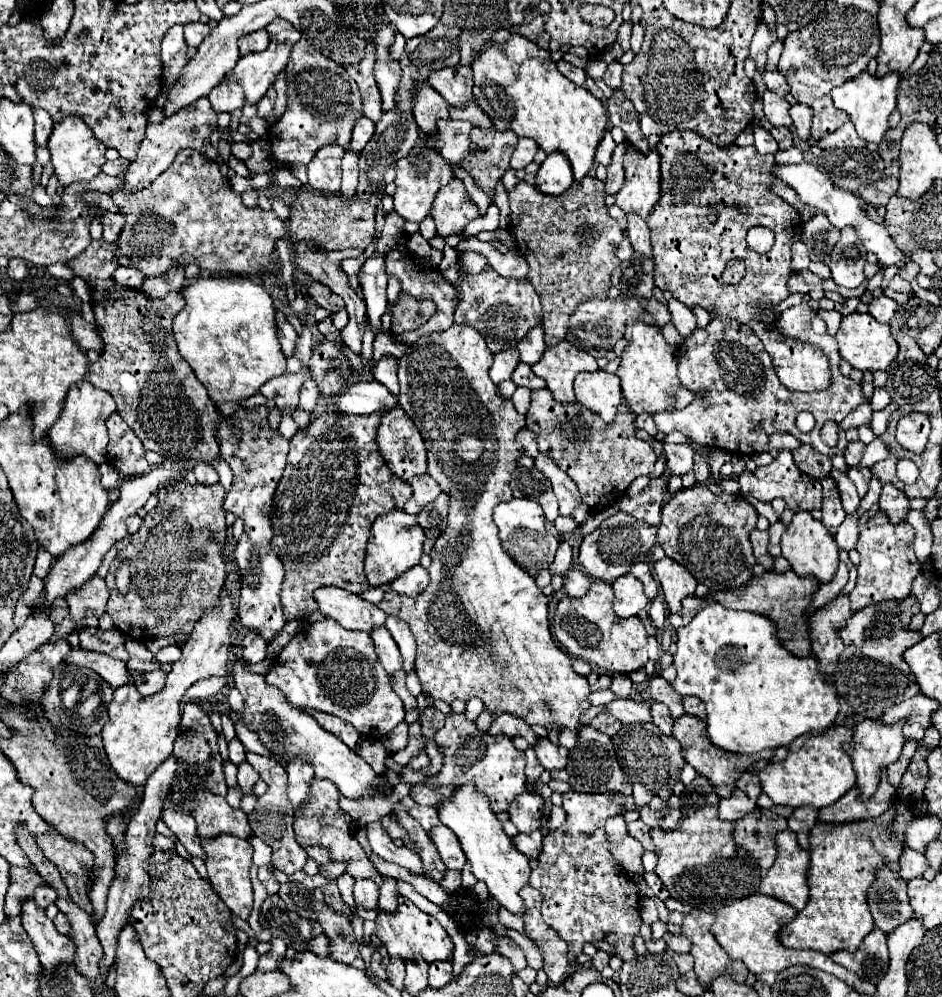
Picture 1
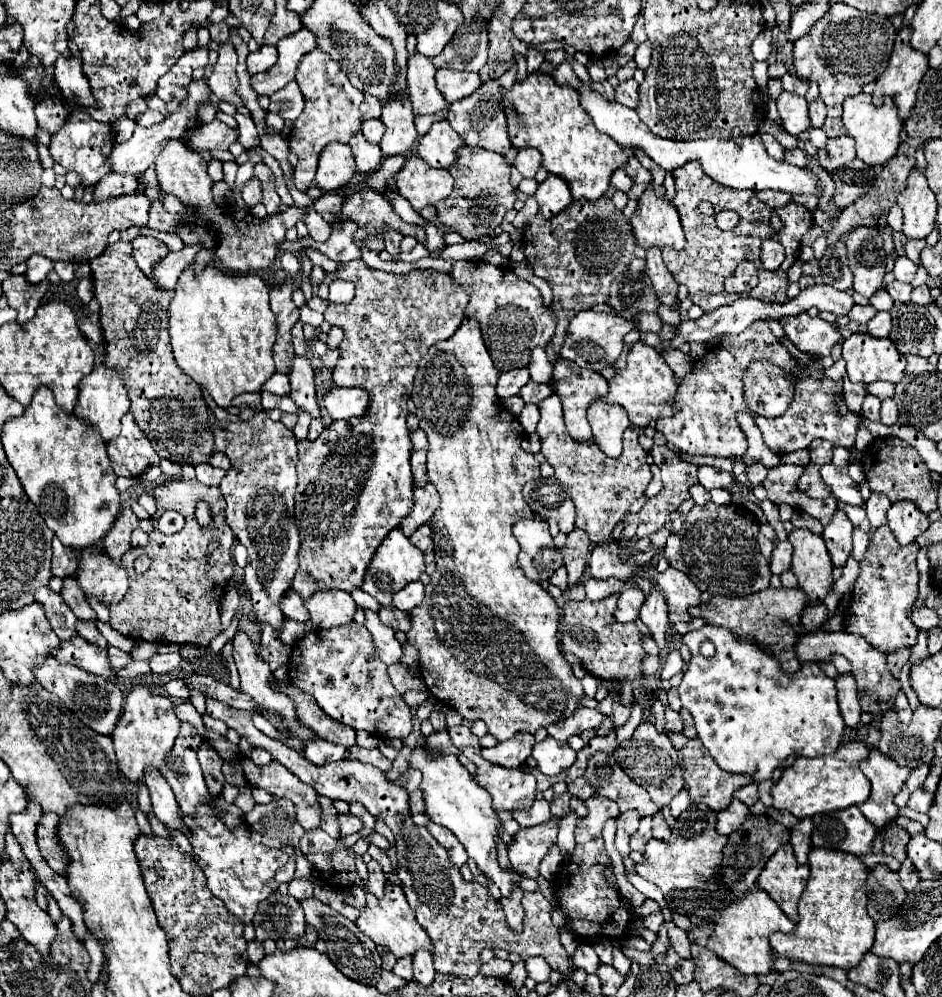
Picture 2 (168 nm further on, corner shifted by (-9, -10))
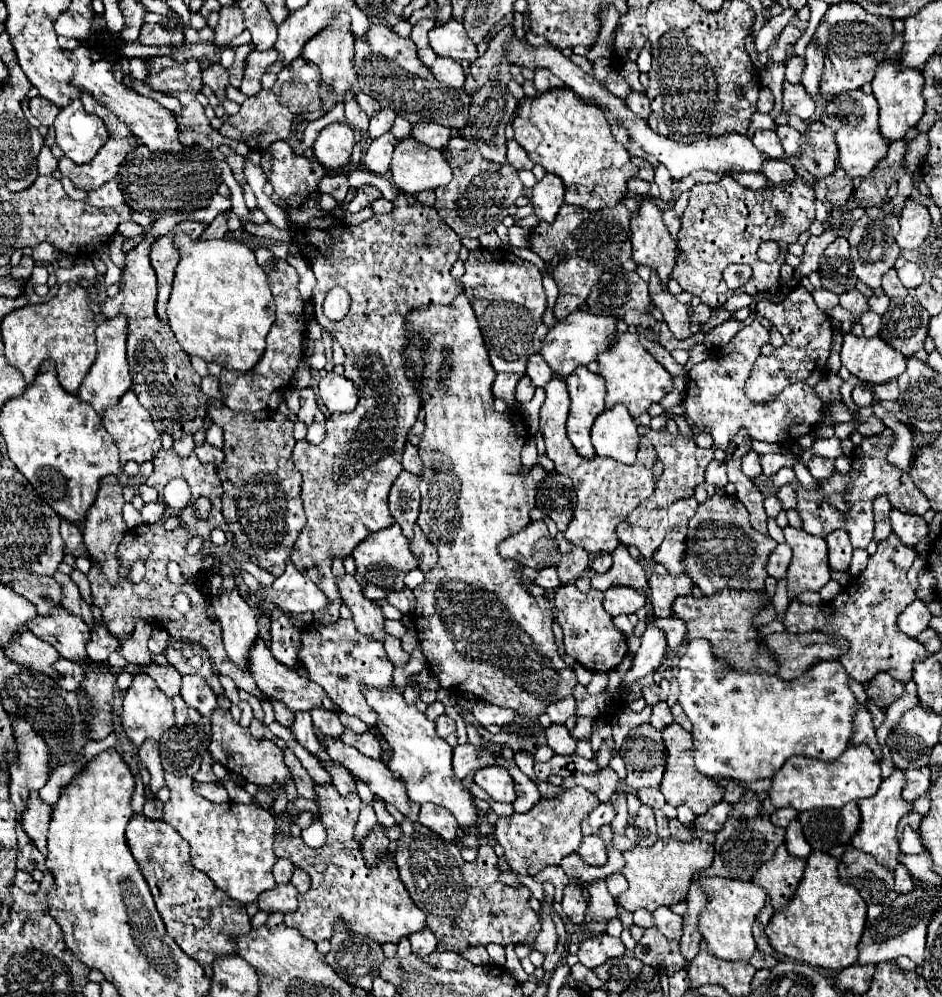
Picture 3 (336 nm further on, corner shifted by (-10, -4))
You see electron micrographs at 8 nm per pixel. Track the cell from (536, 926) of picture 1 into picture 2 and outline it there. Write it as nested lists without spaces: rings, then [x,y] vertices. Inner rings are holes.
[[[206,699],[206,711],[214,719],[222,719],[230,729],[238,731],[242,739],[246,739],[252,747],[266,749],[274,761],[282,763],[286,769],[290,769],[300,781],[312,785],[320,795],[326,795],[330,799],[342,799],[346,803],[362,803],[376,819],[384,821],[394,837],[396,837],[396,851],[398,851],[398,877],[404,883],[404,895],[408,899],[408,905],[414,909],[418,923],[428,931],[432,943],[434,943],[434,967],[442,975],[452,977],[474,977],[482,965],[480,951],[486,947],[498,947],[506,951],[518,953],[522,959],[542,955],[550,967],[566,977],[570,973],[570,957],[560,943],[560,931],[552,923],[552,903],[538,891],[524,893],[522,907],[526,911],[524,917],[524,931],[512,933],[508,931],[504,923],[504,913],[498,901],[492,899],[490,891],[482,887],[476,881],[464,881],[458,867],[450,863],[448,853],[444,847],[432,839],[426,827],[416,827],[410,815],[410,803],[408,803],[408,791],[398,785],[396,781],[390,781],[382,771],[376,767],[368,767],[356,761],[340,761],[340,763],[328,763],[324,767],[316,767],[304,759],[298,751],[290,749],[278,739],[272,739],[258,731],[252,723],[250,711],[234,709],[226,703]]]

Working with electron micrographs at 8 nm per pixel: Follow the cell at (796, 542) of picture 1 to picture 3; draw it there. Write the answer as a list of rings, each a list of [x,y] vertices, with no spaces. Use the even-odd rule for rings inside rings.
[[[789,525],[783,529],[783,533],[785,543],[789,543],[793,549],[793,559],[787,571],[789,597],[797,599],[797,595],[803,591],[819,591],[831,579],[825,539]]]

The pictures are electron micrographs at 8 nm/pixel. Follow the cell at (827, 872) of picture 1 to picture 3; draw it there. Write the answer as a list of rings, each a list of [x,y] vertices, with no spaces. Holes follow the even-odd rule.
[[[813,851],[809,855],[807,869],[791,901],[783,909],[775,911],[769,925],[765,927],[769,945],[777,953],[799,963],[833,971],[851,967],[857,961],[857,941],[861,939],[865,927],[867,903],[851,883],[845,885],[839,881],[837,867],[839,861],[827,853]]]

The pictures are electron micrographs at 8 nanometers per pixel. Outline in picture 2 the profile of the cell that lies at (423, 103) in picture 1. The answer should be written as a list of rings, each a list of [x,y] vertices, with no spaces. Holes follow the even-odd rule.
[[[420,53],[410,55],[408,59],[408,89],[414,113],[422,115],[440,115],[446,109],[446,99],[436,87],[434,81],[436,67],[432,61]]]

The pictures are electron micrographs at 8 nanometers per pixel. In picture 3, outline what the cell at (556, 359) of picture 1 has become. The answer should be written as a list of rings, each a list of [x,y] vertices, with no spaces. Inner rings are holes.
[[[587,367],[577,369],[569,377],[565,377],[571,395],[571,411],[567,419],[567,435],[577,453],[583,459],[593,459],[595,449],[591,445],[591,425],[605,411],[605,381],[587,371]]]

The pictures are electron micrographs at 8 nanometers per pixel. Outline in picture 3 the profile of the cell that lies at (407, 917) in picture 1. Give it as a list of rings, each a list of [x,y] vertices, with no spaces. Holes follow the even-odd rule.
[[[315,783],[315,793],[319,801],[319,817],[327,833],[326,842],[319,849],[307,847],[301,837],[293,837],[289,831],[289,813],[275,817],[275,843],[273,851],[277,857],[287,857],[301,867],[311,877],[311,889],[299,895],[299,907],[295,913],[287,915],[285,925],[301,929],[307,939],[321,941],[333,937],[333,923],[343,921],[347,931],[367,935],[377,943],[395,943],[407,937],[415,929],[425,927],[425,913],[409,897],[393,853],[381,853],[375,865],[367,865],[361,855],[361,847],[354,839],[355,825],[359,817],[361,799],[357,793],[339,795],[339,791],[329,785]]]

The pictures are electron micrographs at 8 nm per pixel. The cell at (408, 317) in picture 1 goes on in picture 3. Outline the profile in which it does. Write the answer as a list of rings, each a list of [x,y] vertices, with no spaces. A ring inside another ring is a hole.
[[[277,141],[261,153],[271,157],[267,181],[287,203],[293,243],[317,277],[313,289],[315,319],[343,347],[347,355],[343,375],[359,389],[359,403],[353,411],[333,413],[327,419],[327,433],[321,445],[299,441],[293,449],[293,463],[303,475],[301,499],[307,523],[293,545],[291,561],[323,593],[329,593],[328,608],[314,613],[313,619],[315,623],[330,625],[340,618],[343,603],[340,596],[335,597],[331,559],[351,555],[373,531],[395,523],[387,507],[387,495],[403,471],[401,453],[407,443],[407,431],[417,421],[421,409],[417,387],[405,375],[405,363],[421,375],[421,357],[425,353],[421,345],[403,347],[407,343],[405,315],[421,305],[449,305],[457,293],[463,293],[457,279],[451,277],[461,239],[445,225],[435,207],[423,205],[407,193],[397,195],[391,213],[373,213],[371,219],[357,227],[345,225],[337,215],[317,209],[321,207],[319,181],[333,175],[329,169],[313,159],[295,155],[287,141]],[[335,285],[345,287],[351,295],[351,311],[341,321],[331,321],[323,315],[323,299],[329,287]]]

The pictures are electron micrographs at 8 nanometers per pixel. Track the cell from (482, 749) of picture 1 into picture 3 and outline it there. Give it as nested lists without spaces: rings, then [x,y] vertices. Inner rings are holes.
[[[489,765],[489,767],[481,767],[475,771],[473,781],[493,799],[493,801],[507,801],[513,803],[515,801],[515,787],[513,787],[513,779],[509,777],[509,773],[505,769],[501,769],[499,765]]]

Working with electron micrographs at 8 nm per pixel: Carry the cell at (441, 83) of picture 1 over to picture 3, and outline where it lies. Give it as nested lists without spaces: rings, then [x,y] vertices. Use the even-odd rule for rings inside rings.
[[[437,57],[435,63],[431,65],[431,71],[439,81],[445,81],[447,85],[453,85],[457,89],[463,87],[463,83],[465,83],[465,71],[457,61],[449,61],[445,57]]]

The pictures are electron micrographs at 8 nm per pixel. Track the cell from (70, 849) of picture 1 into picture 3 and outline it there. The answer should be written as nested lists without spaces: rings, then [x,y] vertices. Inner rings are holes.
[[[37,791],[29,793],[29,801],[25,811],[21,813],[21,825],[27,837],[37,845],[37,849],[45,855],[47,853],[47,827],[51,819],[51,807],[45,805]]]

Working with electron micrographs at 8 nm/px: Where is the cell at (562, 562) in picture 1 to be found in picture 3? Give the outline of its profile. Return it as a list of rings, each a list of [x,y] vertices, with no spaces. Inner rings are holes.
[[[555,567],[541,569],[541,571],[537,573],[537,577],[535,577],[535,585],[543,587],[545,591],[553,591],[553,589],[557,589],[561,583],[559,583],[559,579],[557,579],[557,571],[555,571]]]

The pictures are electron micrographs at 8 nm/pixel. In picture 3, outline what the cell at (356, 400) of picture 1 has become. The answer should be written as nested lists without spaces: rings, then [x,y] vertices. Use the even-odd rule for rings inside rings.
[[[327,373],[319,381],[319,397],[331,413],[353,411],[353,407],[359,401],[355,385],[349,379],[335,373]]]

